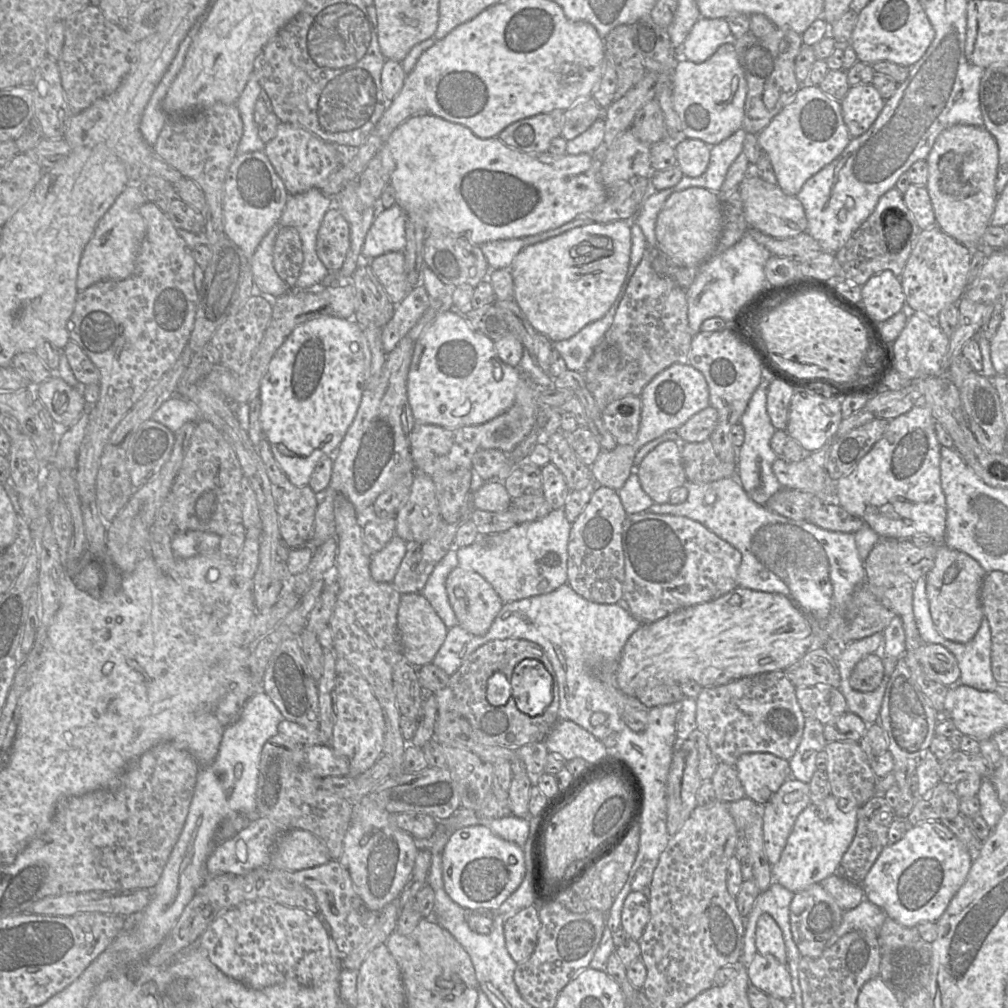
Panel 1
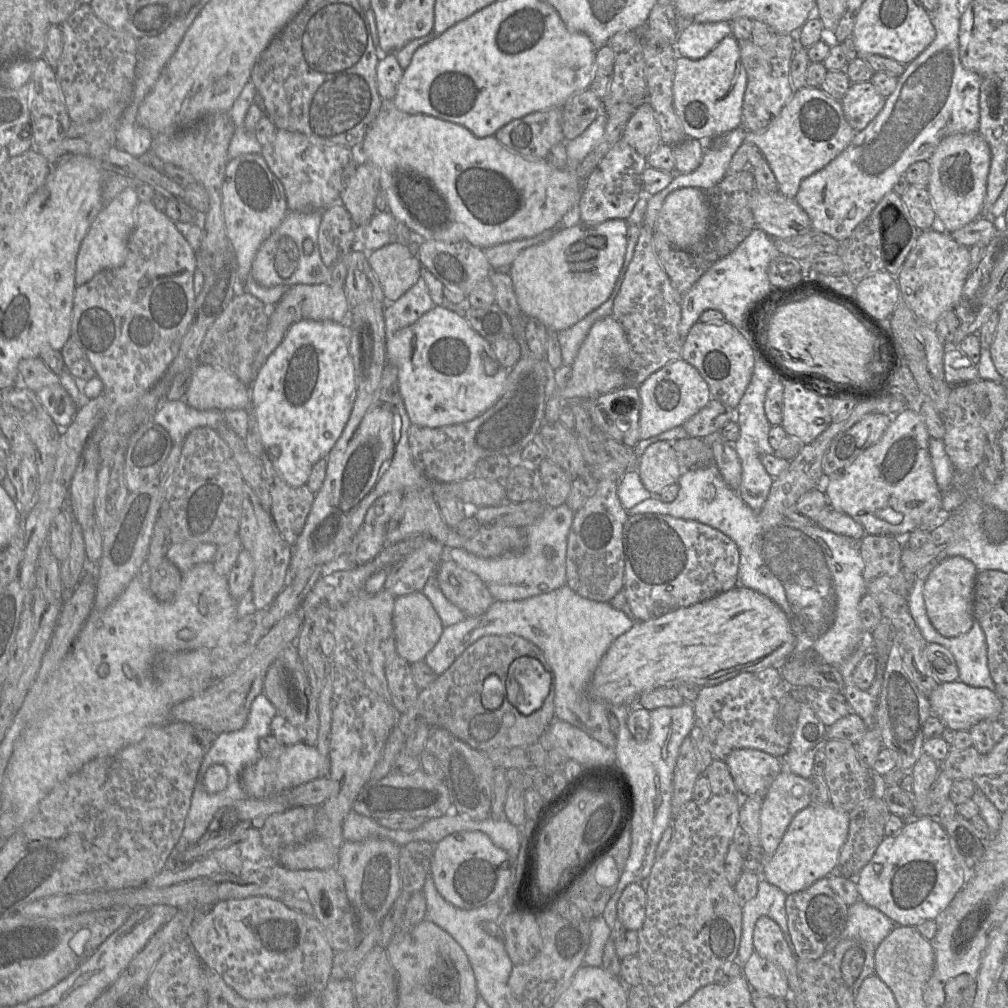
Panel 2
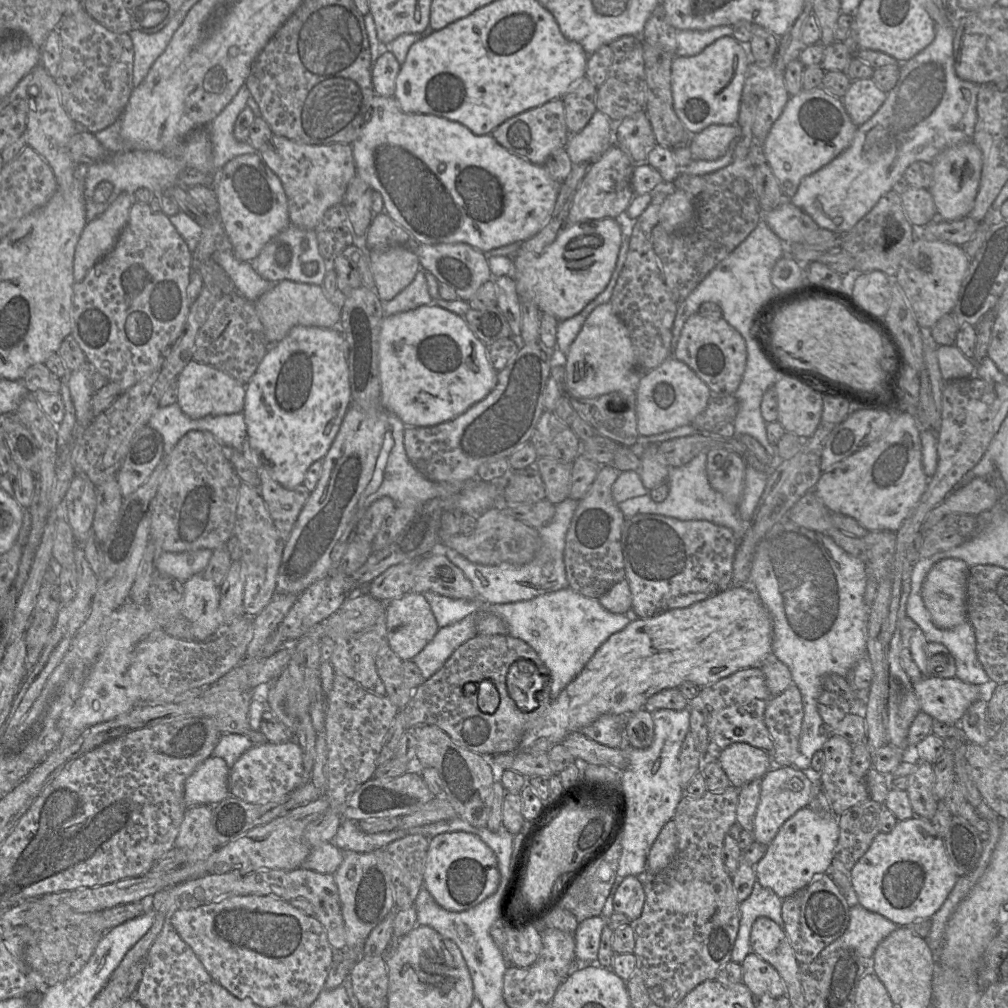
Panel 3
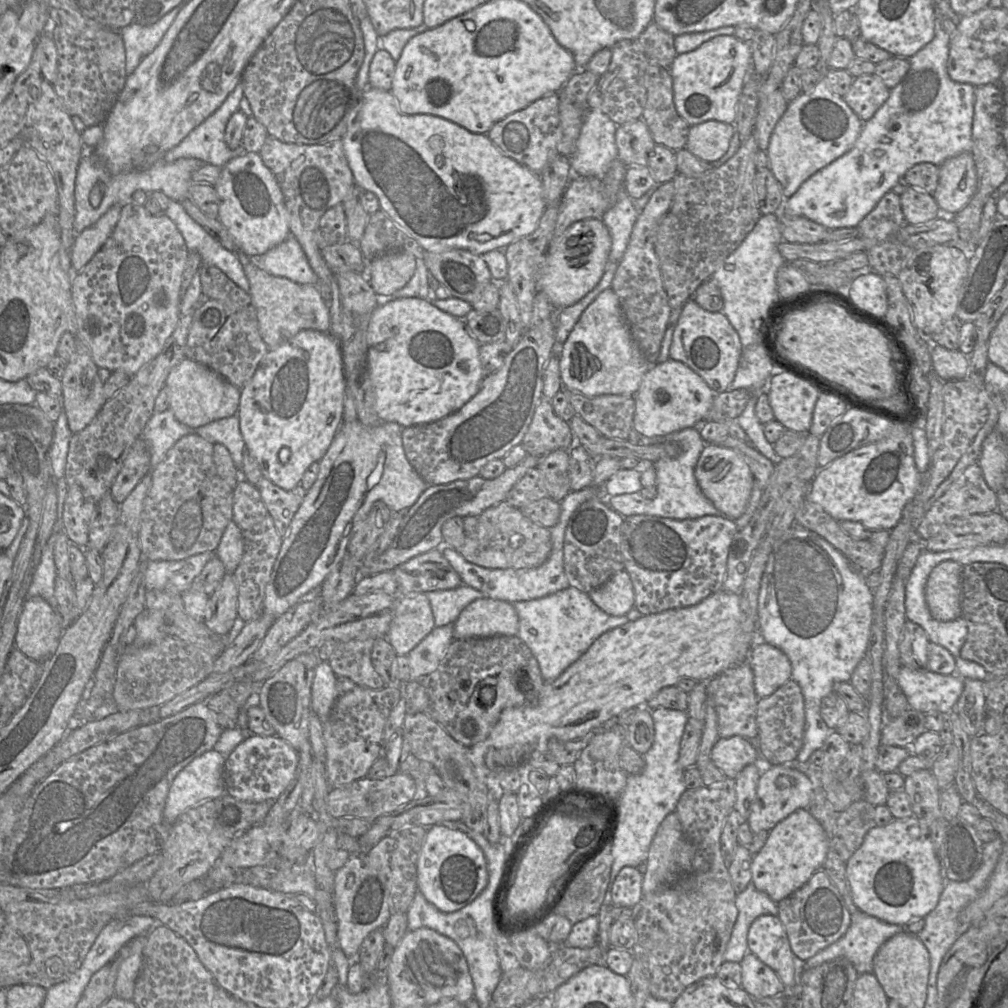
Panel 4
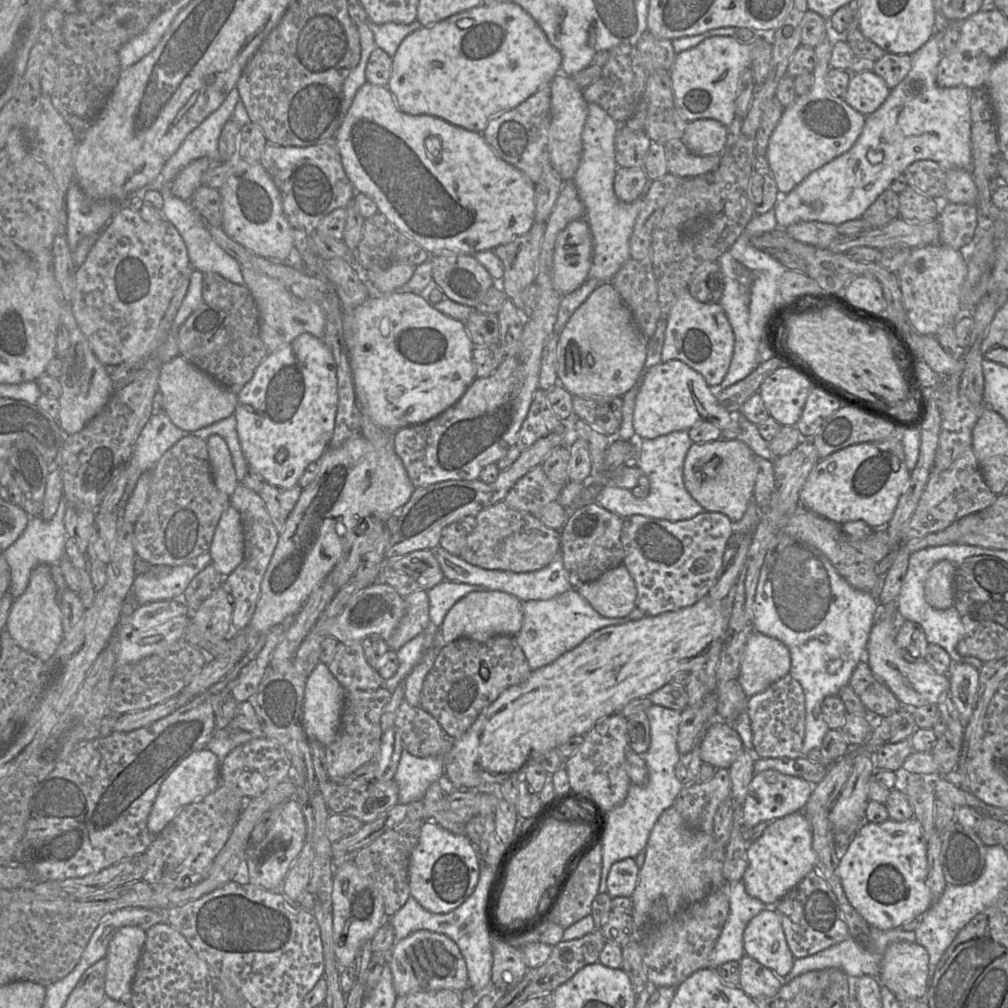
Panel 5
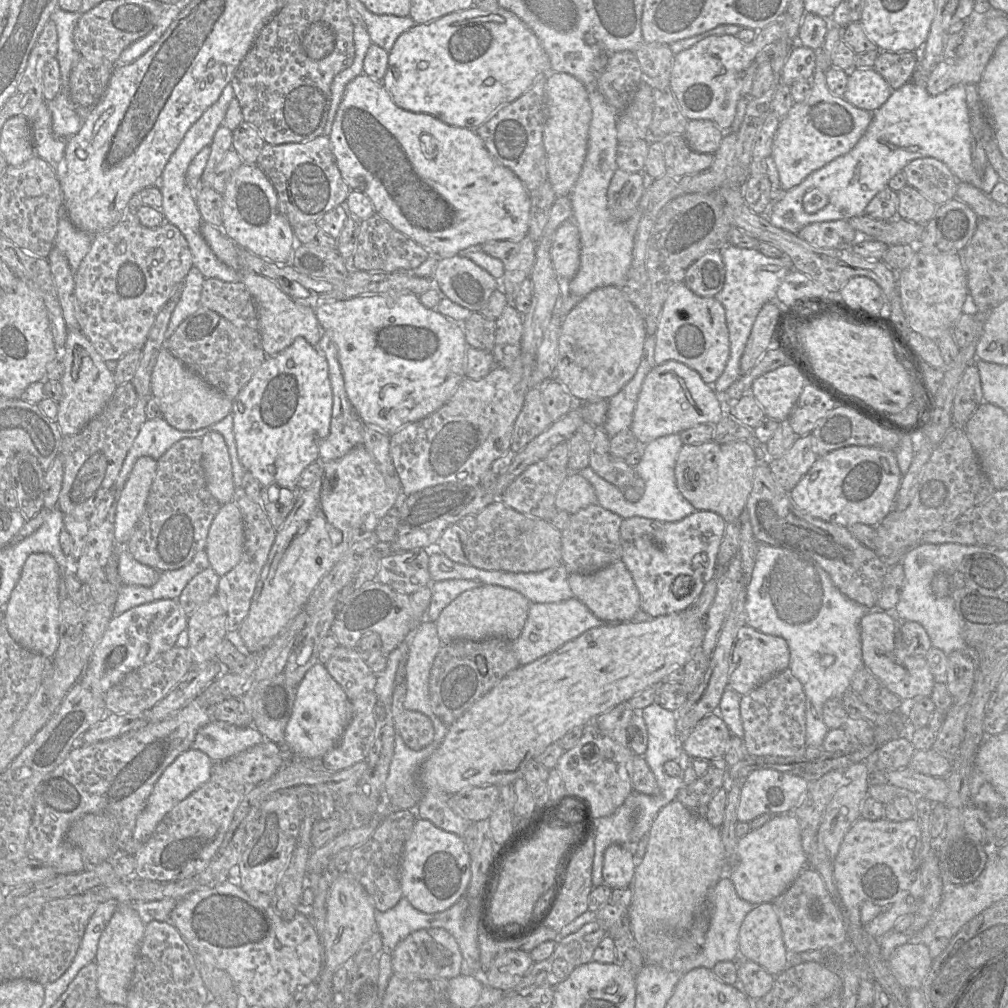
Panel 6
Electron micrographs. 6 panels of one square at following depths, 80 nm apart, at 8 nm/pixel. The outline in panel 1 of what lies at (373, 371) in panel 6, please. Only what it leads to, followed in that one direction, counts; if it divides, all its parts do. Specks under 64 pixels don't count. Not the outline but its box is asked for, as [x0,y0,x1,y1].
[407,311,521,428]

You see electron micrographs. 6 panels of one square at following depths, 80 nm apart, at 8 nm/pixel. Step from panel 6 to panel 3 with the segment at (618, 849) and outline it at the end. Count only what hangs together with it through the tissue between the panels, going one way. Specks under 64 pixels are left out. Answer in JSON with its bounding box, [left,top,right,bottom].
[613,876,645,921]

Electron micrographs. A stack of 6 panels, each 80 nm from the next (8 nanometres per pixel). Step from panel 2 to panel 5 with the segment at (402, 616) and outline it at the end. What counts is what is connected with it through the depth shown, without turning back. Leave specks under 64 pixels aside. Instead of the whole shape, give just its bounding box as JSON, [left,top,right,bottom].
[387,591,431,651]

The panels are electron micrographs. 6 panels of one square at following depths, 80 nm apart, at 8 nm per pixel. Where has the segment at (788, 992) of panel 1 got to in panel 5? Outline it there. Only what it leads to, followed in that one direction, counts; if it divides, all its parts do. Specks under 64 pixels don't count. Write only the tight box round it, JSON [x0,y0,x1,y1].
[740,954,783,999]

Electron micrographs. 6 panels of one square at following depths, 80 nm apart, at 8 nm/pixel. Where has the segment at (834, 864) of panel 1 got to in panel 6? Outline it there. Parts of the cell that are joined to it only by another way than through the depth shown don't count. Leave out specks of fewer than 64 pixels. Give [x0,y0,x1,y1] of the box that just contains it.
[728,814,808,905]

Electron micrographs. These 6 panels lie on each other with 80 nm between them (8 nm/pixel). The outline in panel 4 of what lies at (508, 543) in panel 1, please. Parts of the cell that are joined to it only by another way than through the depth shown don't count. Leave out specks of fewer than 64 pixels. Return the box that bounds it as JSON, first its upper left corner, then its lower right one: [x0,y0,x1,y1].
[440,485,604,604]

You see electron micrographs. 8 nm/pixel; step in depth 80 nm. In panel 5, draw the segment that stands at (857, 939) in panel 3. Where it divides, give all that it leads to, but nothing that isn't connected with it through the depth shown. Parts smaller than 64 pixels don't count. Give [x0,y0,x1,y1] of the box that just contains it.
[783,927,916,983]

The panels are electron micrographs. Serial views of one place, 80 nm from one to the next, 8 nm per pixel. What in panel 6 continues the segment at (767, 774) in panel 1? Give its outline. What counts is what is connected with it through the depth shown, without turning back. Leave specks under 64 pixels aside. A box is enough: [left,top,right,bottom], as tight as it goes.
[681,712,731,760]

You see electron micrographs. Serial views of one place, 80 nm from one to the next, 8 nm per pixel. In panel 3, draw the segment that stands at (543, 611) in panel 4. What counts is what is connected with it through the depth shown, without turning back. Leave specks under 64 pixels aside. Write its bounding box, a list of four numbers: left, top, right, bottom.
[468,587,631,701]

